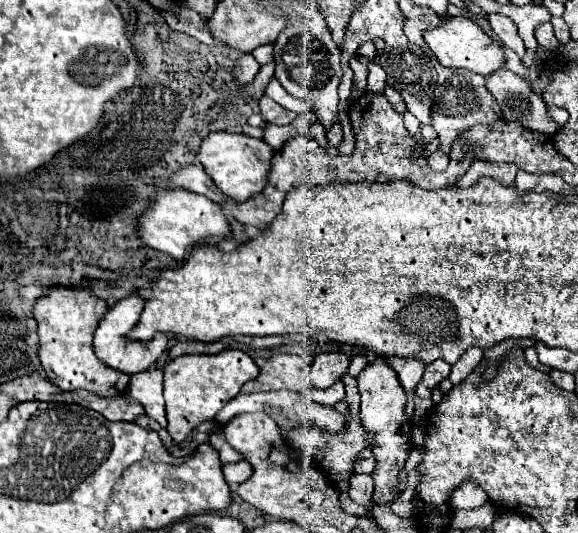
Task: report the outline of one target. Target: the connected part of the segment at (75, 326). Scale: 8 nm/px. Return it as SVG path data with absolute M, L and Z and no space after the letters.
M56 289L46 297L40 297L34 305L34 317L38 321L38 335L40 335L40 361L48 375L48 379L62 391L76 391L86 389L100 397L118 397L128 391L130 377L104 367L94 351L92 339L94 331L98 329L100 315L104 315L108 303L96 295L72 289Z

